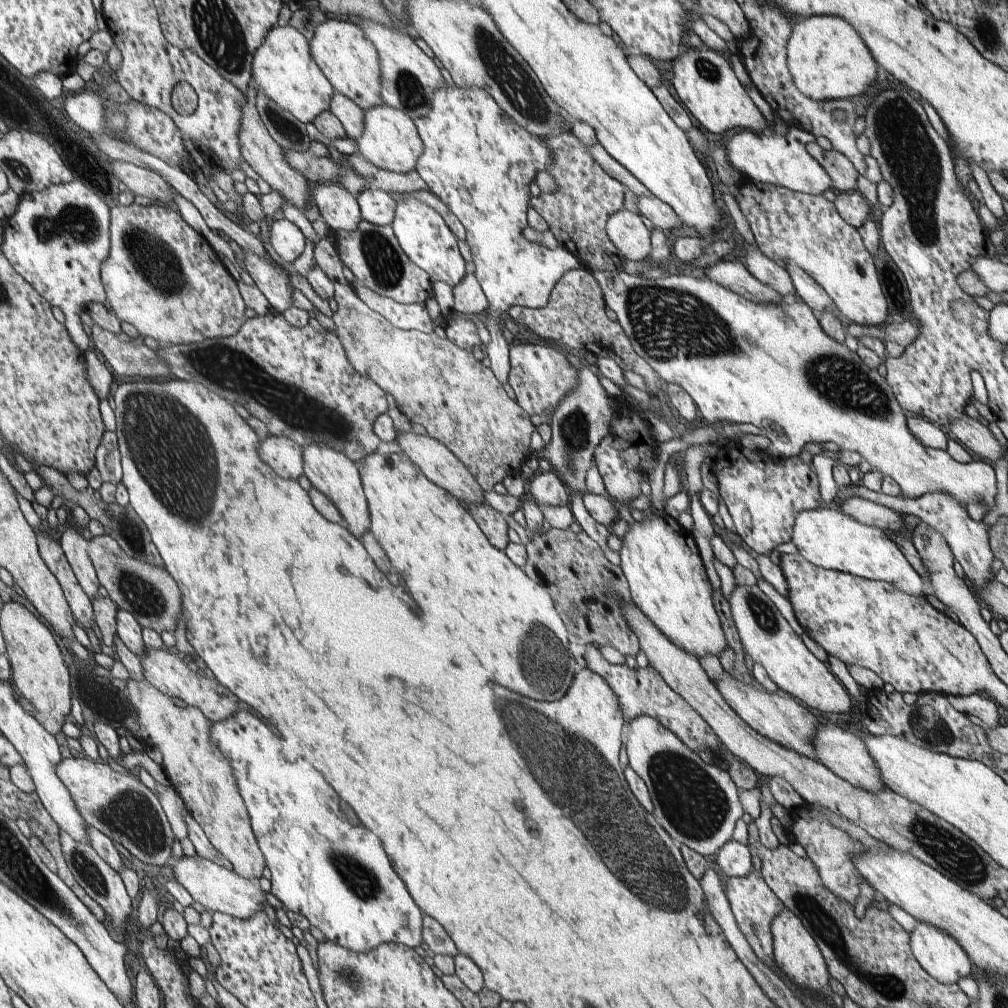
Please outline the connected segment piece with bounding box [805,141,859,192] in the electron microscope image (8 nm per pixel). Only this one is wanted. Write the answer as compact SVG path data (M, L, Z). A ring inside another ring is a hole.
M818 143L805 144L806 150L813 156L833 180L835 192L856 191L859 172L845 154L837 150L825 151Z

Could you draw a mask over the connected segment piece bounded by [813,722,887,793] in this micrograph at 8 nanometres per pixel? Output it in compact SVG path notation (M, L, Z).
M828 722L826 725L818 724L817 733L813 740L815 755L818 762L827 766L835 775L847 780L855 787L878 793L887 788L879 775L879 768L867 749L866 743L856 734Z

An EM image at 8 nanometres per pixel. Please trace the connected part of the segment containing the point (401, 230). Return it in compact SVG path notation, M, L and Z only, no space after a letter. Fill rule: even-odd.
M409 194L397 195L395 198L398 202L396 218L391 227L396 233L401 247L405 249L406 256L409 256L414 264L425 269L434 282L441 280L451 287L456 286L466 274L466 268L464 268L466 262L460 256L456 238L450 232L450 228L446 226L446 222L442 220L442 216Z

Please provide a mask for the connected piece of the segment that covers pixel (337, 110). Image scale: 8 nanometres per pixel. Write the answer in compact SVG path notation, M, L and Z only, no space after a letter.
M335 92L330 103L330 112L345 126L350 139L359 139L365 129L365 112L352 99Z

